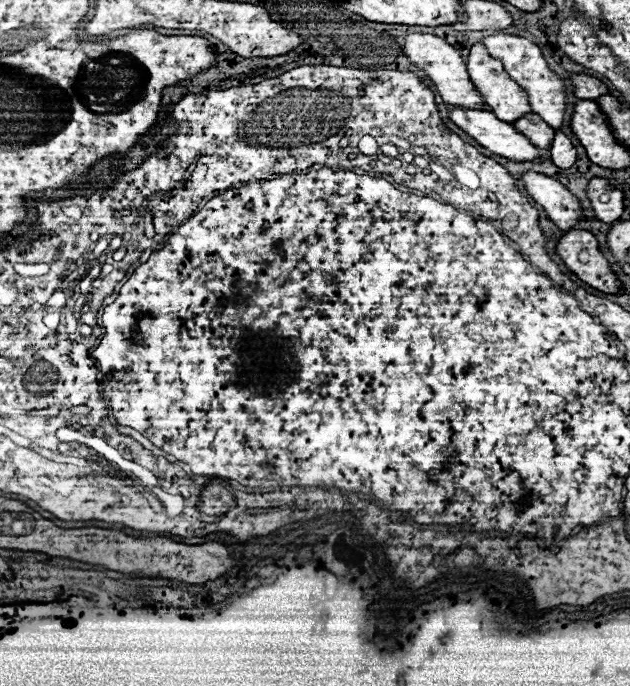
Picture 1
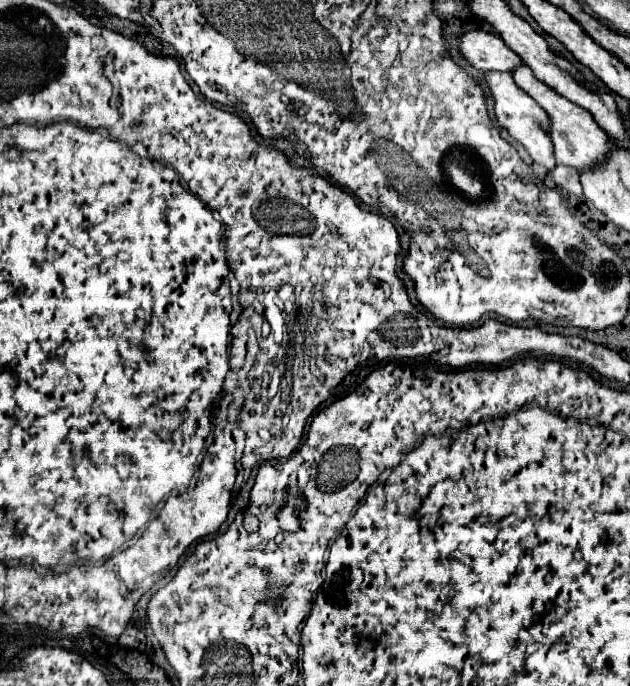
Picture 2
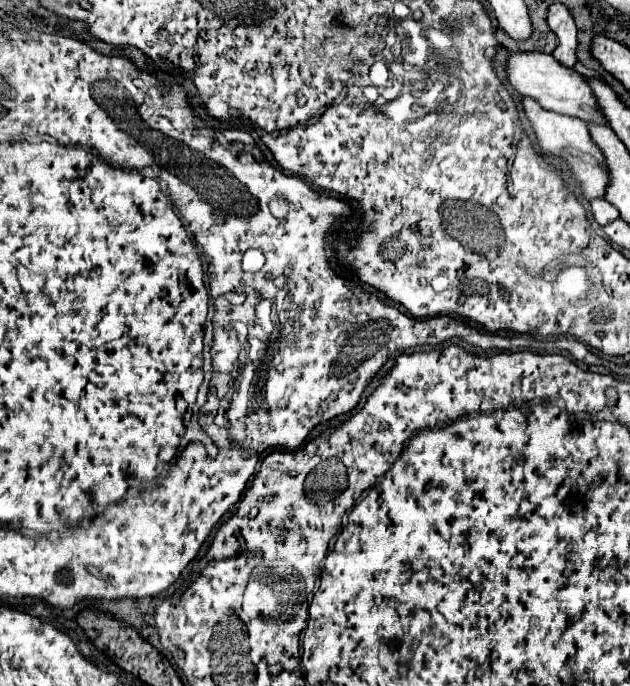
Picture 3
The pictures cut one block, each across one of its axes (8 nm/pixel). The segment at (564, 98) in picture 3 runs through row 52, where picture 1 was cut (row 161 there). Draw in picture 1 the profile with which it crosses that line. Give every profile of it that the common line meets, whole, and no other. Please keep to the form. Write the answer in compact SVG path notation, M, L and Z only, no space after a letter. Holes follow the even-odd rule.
M452 108L450 118L468 136L478 140L490 152L514 162L542 162L538 148L520 134L510 122L498 120L492 112Z

